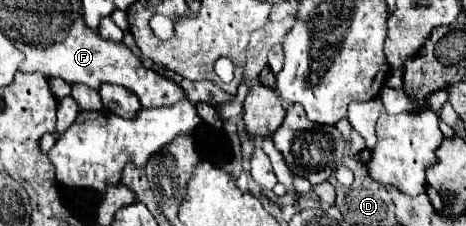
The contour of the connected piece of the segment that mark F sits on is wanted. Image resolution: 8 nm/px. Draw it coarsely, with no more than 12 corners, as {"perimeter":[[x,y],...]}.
{"perimeter":[[76,20],[62,44],[24,52],[22,72],[116,84],[144,108],[184,98],[120,42]]}

